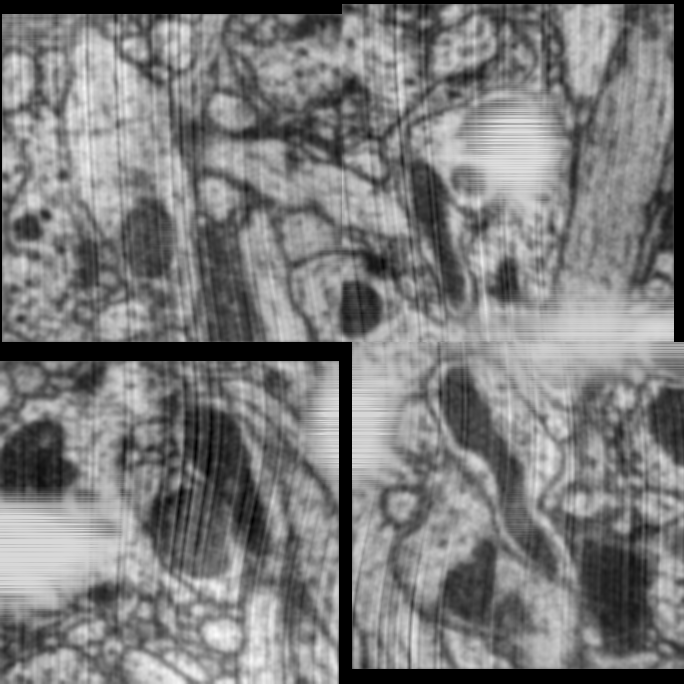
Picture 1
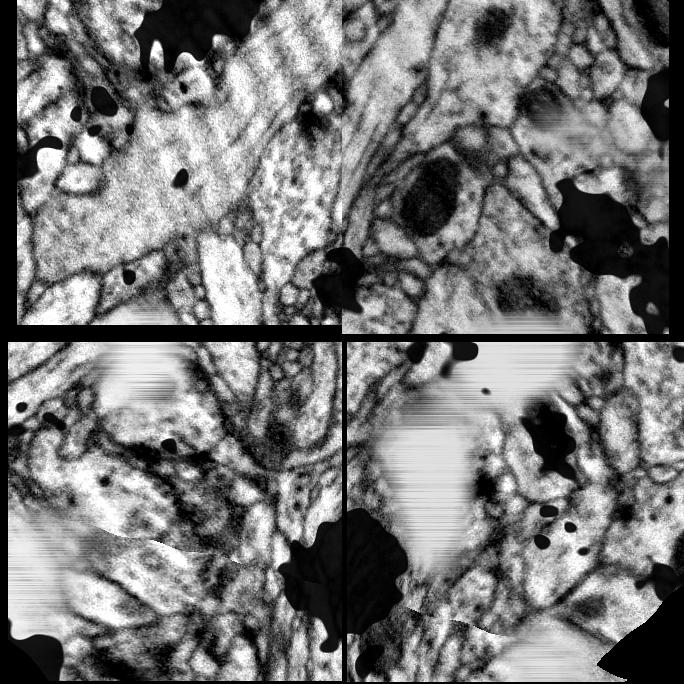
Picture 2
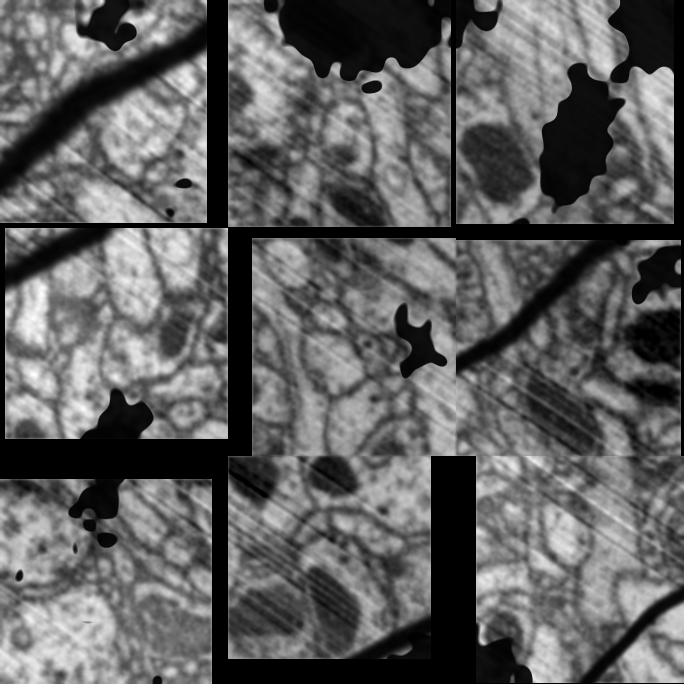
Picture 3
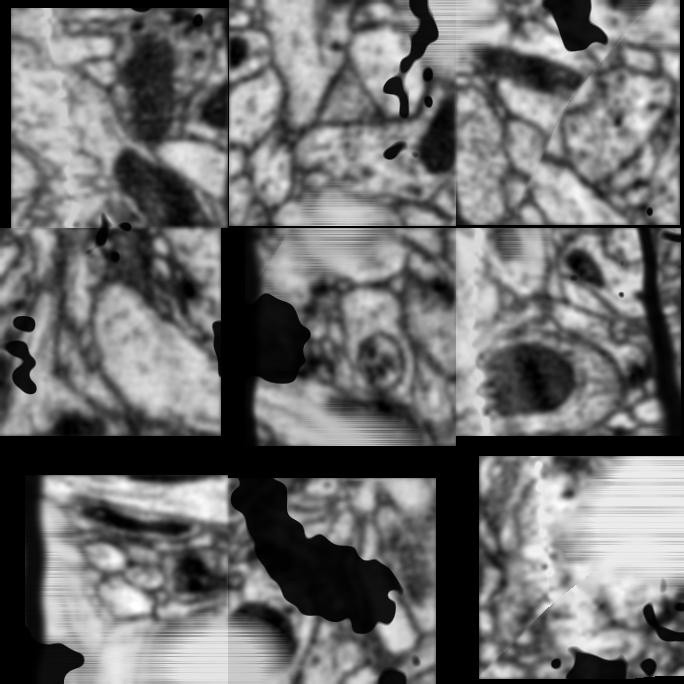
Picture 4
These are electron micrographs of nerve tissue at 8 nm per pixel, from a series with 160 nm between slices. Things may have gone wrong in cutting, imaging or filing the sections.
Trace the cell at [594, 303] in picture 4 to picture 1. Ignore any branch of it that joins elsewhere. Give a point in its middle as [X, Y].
[53, 465]

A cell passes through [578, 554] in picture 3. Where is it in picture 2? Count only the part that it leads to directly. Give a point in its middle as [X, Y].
[197, 87]

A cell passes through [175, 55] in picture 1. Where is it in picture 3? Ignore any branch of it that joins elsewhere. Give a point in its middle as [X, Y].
[352, 418]

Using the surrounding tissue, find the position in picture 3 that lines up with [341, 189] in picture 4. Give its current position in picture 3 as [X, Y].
[96, 373]

